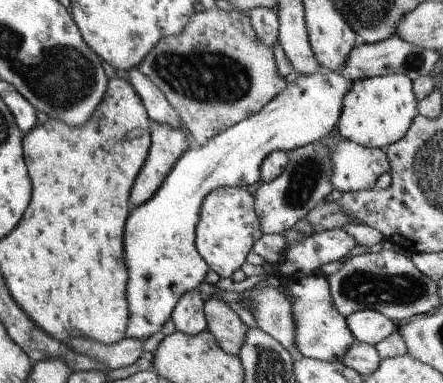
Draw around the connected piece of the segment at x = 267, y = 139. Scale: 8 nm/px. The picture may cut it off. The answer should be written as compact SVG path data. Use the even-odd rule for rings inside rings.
M324 70L307 74L292 75L286 86L269 100L255 115L241 120L209 138L202 146L191 146L180 155L173 164L157 191L140 206L131 208L123 227L123 261L127 272L125 299L128 318L124 337L143 343L163 327L169 319L177 300L195 289L208 271L207 264L201 259L194 246L194 231L203 198L212 189L222 187L241 187L251 185L258 180L259 166L262 159L272 151L289 150L307 145L312 141L330 137L335 131L341 111L342 97L350 88L350 81L337 72Z

